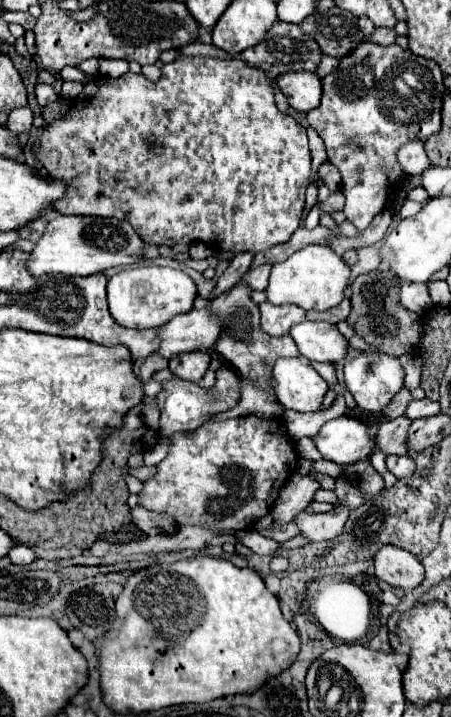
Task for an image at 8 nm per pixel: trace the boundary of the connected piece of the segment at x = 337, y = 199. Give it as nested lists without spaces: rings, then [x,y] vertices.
[[[336,191],[330,195],[330,197],[323,203],[318,202],[315,206],[318,206],[322,211],[330,213],[334,211],[342,211],[345,204],[345,196],[341,191]]]

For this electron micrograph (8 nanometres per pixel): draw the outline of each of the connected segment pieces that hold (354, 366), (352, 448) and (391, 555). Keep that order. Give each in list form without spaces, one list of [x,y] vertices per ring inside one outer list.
[[[364,350],[360,352],[360,356],[344,364],[344,382],[350,394],[354,396],[358,408],[368,412],[380,412],[392,400],[392,396],[402,388],[404,368],[396,356],[388,356],[378,350]]]
[[[346,416],[326,422],[312,440],[322,458],[336,464],[354,464],[368,458],[376,448],[374,436],[368,434],[368,428]]]
[[[386,544],[374,556],[376,578],[388,582],[394,588],[412,590],[424,580],[424,566],[412,552]]]

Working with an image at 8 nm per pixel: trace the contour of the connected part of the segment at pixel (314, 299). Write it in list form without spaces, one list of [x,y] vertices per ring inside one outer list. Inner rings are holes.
[[[310,244],[298,252],[294,252],[288,260],[272,266],[266,300],[272,304],[296,304],[304,310],[328,310],[344,298],[344,288],[348,286],[350,268],[348,264],[330,248],[320,244]]]

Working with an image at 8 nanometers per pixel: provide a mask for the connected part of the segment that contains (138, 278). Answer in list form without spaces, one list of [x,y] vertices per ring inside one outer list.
[[[134,266],[108,280],[108,304],[112,318],[124,328],[158,328],[180,312],[192,310],[196,284],[188,274],[168,266]]]

